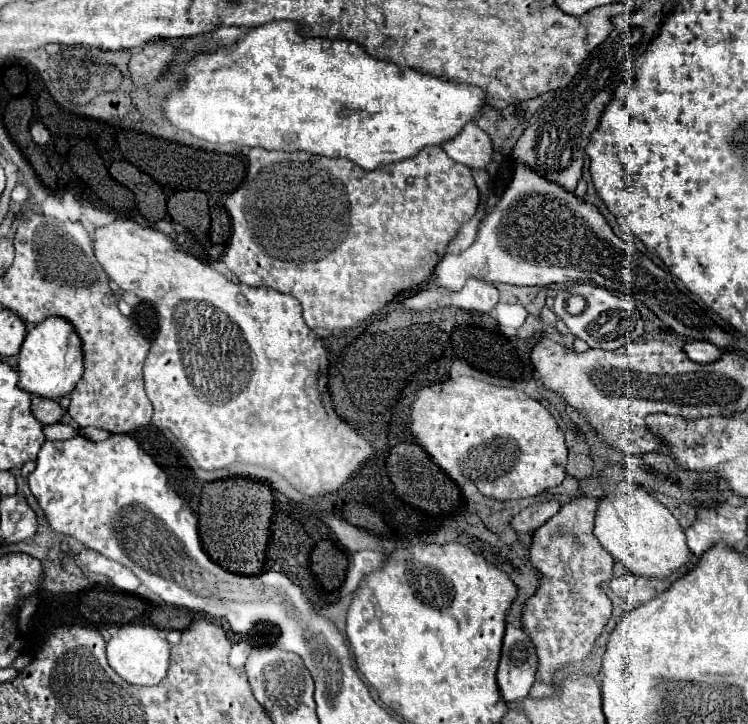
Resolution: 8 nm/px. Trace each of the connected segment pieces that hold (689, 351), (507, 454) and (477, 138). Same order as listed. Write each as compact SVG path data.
M688 342L684 344L684 352L692 362L712 362L724 354L718 346L708 342Z
M456 378L418 392L412 406L412 434L418 444L432 454L434 462L458 484L472 482L480 494L496 500L516 500L536 496L558 486L566 476L566 444L554 416L538 400L514 388L492 386L476 378Z
M468 122L458 136L440 144L440 148L456 162L470 168L486 168L492 158L490 136L474 122Z

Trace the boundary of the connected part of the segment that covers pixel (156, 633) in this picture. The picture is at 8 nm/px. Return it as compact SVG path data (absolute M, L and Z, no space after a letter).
M120 626L106 644L106 658L112 670L128 684L156 686L168 672L170 644L160 630L152 626Z

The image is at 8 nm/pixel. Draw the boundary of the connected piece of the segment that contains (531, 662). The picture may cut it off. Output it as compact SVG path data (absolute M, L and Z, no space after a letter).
M508 624L502 646L502 658L496 672L496 682L502 700L514 702L524 698L534 684L536 668L538 658L530 638L524 634L524 630Z

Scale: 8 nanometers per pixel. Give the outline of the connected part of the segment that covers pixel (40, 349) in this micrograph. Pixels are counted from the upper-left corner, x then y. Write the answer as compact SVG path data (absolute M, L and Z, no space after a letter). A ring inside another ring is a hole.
M48 318L28 328L26 340L18 354L20 390L34 396L58 400L62 396L68 396L76 388L78 380L82 378L82 370L84 366L80 356L80 338L76 338L76 332L72 330L72 326L68 326L68 322L64 322L64 318Z

